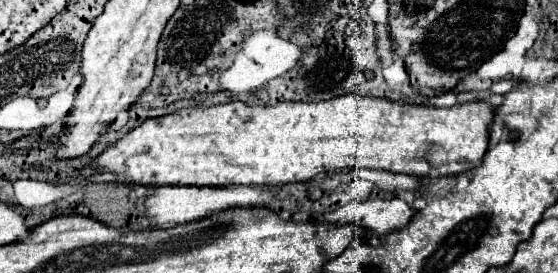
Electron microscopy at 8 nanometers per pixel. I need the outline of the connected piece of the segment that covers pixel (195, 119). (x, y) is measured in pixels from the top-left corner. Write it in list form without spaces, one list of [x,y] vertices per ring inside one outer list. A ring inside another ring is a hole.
[[[342,95],[330,101],[320,101],[320,103],[292,103],[292,101],[282,101],[276,105],[246,105],[240,101],[232,101],[226,105],[214,105],[206,109],[180,109],[174,111],[166,117],[158,119],[148,119],[140,127],[132,129],[126,133],[116,145],[108,147],[98,159],[96,167],[100,171],[110,171],[110,173],[122,173],[124,177],[132,179],[134,183],[140,185],[286,185],[286,183],[300,183],[308,181],[320,173],[330,173],[336,169],[346,169],[346,167],[368,167],[368,169],[382,169],[382,171],[392,171],[392,173],[406,173],[406,175],[416,175],[416,177],[442,177],[442,175],[458,175],[468,169],[474,169],[482,163],[484,151],[488,147],[488,127],[492,123],[494,109],[488,103],[464,103],[464,105],[454,105],[448,109],[436,109],[436,107],[418,107],[418,105],[406,105],[406,103],[396,103],[390,99],[376,99],[376,97],[364,97],[364,95]]]

